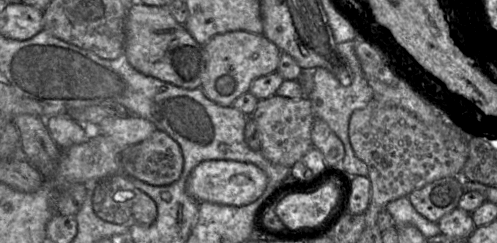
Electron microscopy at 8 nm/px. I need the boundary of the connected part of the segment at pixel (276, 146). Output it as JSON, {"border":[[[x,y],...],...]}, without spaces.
{"border":[[[274,94],[258,101],[252,113],[258,137],[259,151],[270,162],[291,168],[312,147],[311,129],[315,115],[308,97],[291,99]]]}

